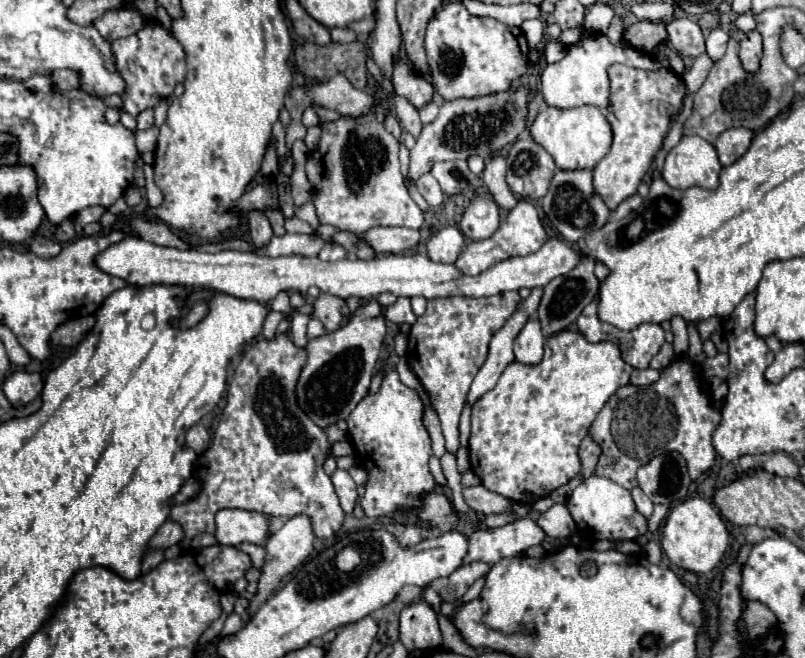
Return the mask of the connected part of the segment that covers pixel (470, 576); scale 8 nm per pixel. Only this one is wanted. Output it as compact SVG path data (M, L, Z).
M472 562L466 566L460 566L454 574L448 578L448 588L442 590L442 600L450 602L460 598L478 578L484 578L490 572L490 566L484 562Z

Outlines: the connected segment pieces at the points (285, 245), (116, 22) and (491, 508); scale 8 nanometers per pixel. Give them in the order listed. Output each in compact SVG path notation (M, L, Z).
M284 234L284 236L274 236L266 248L256 250L256 252L264 254L264 256L292 256L292 254L316 256L322 246L324 246L324 242L314 236Z
M122 8L122 10L110 10L106 12L100 20L94 22L96 30L106 38L106 40L116 40L124 36L136 34L140 28L144 28L146 18L132 8Z
M474 486L474 488L464 488L464 498L468 506L480 514L502 514L502 512L512 512L518 504L486 490L484 486Z

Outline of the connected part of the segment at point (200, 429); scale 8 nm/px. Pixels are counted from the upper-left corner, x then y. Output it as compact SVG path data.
M194 424L188 432L186 432L186 446L192 448L196 454L202 454L208 450L210 444L210 434L206 432L206 428L202 424Z

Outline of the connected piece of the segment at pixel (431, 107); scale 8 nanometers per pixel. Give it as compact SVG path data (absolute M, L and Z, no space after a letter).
M428 102L426 106L420 108L420 120L422 120L424 124L430 124L436 116L438 116L438 104L436 104L436 102Z

